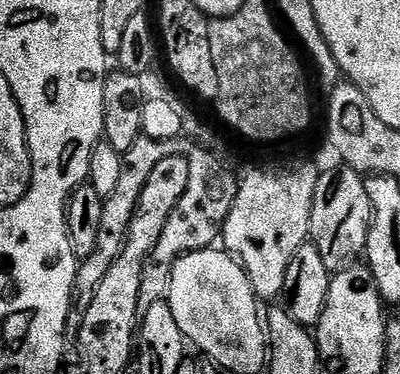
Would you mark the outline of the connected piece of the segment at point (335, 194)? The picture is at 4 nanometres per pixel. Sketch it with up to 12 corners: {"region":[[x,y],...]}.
{"region":[[319,173],[310,240],[336,272],[365,249],[365,177]]}

